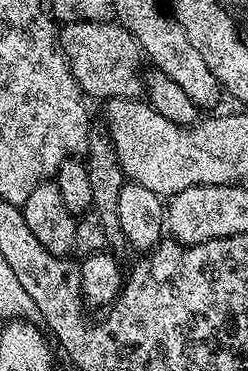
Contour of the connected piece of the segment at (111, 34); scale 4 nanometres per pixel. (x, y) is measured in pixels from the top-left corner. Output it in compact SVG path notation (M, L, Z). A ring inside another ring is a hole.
M116 21L66 22L59 30L59 45L69 62L69 70L81 85L82 95L100 100L142 97L143 51L131 32L124 30Z

